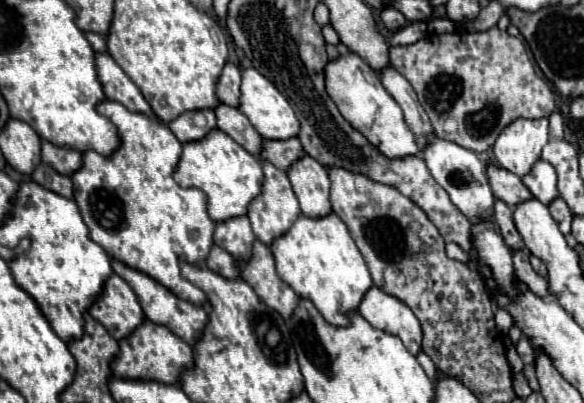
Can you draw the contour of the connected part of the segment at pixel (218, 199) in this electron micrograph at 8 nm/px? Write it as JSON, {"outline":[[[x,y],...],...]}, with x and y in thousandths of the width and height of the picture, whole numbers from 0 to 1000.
{"outline":[[[360,323],[360,333],[353,333],[353,342],[346,342],[346,352],[318,352],[312,362],[312,387],[308,387],[305,412],[298,422],[298,447],[308,462],[346,471],[353,481],[356,536],[366,551],[380,551],[380,546],[421,531],[425,501],[435,486],[442,486],[445,462],[449,462],[449,407],[445,407],[442,392],[435,392],[428,377],[421,377],[408,352],[401,352],[387,328],[380,328],[380,323]]]}

